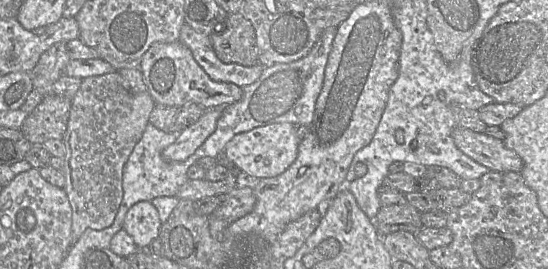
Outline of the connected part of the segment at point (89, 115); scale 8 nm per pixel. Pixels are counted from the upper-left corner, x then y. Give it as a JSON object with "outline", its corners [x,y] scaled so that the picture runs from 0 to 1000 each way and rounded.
{"outline":[[[214,264],[150,297],[131,372],[128,435],[115,517],[120,580],[117,591],[119,714],[131,777],[131,911],[159,851],[186,855],[201,844],[224,740],[224,628],[246,539],[255,524],[272,457],[285,383],[270,338],[245,349],[224,316]]]}

